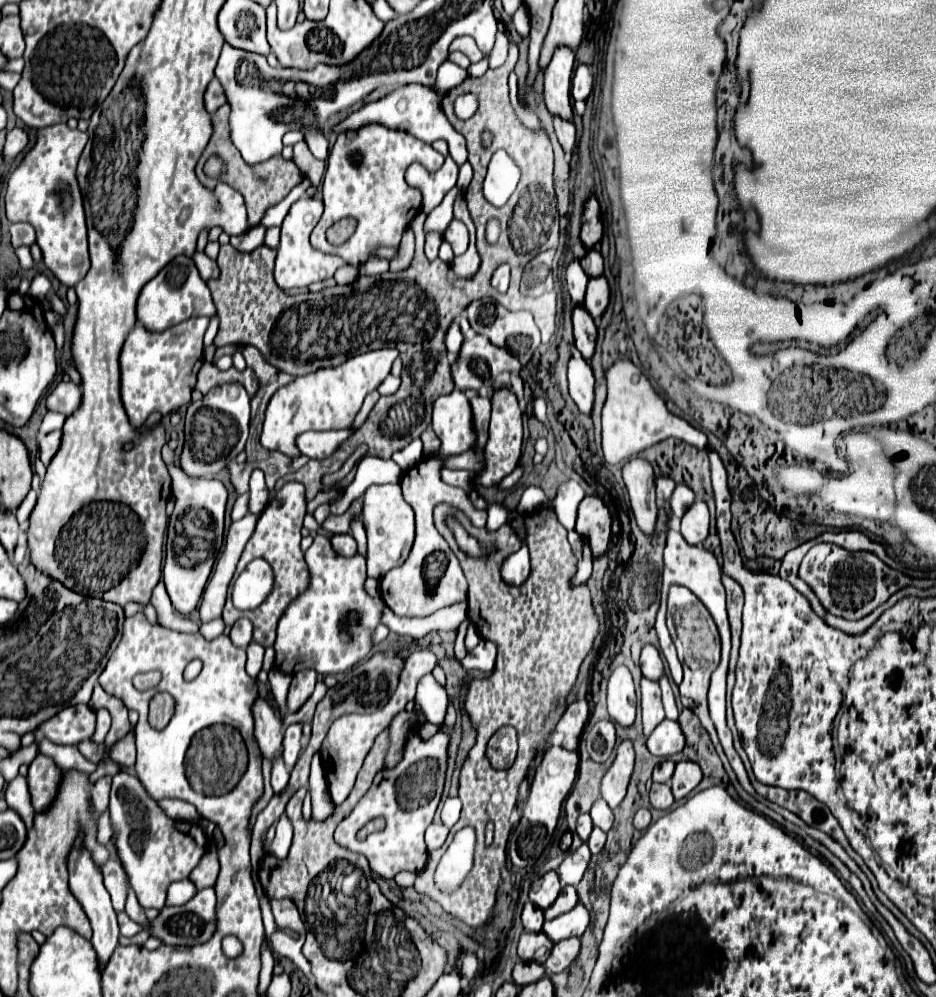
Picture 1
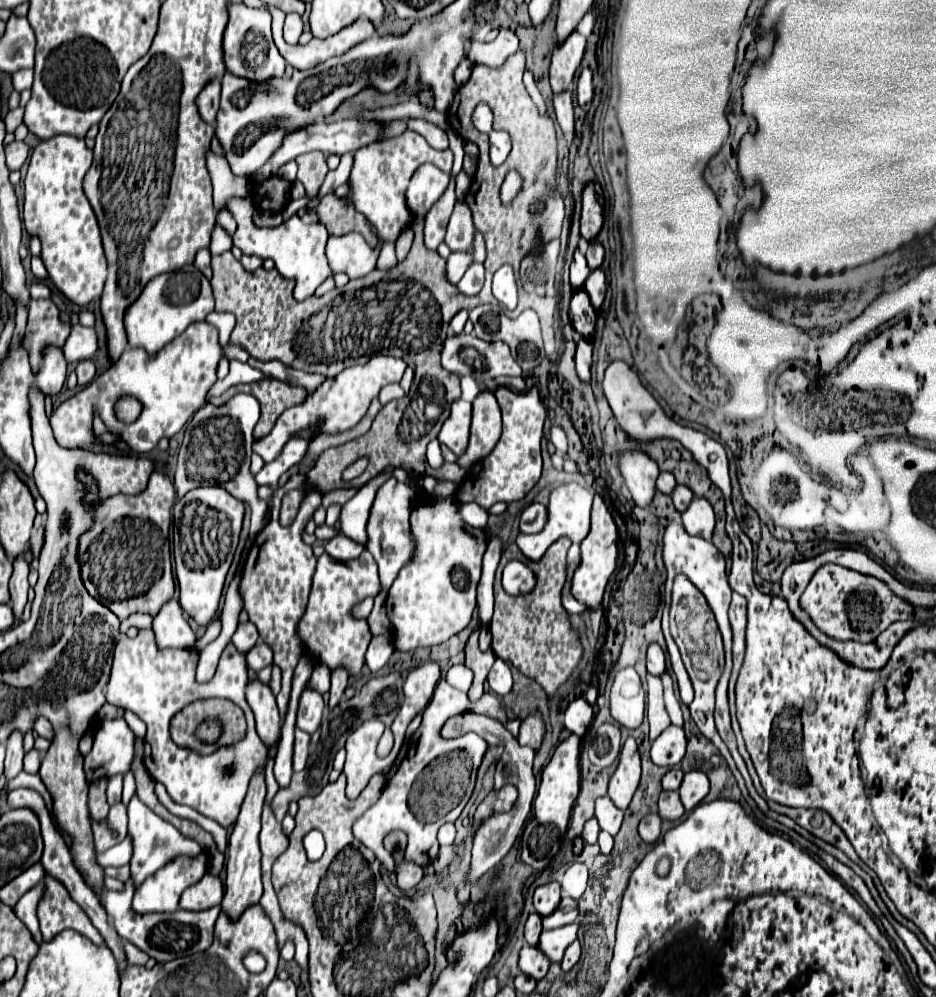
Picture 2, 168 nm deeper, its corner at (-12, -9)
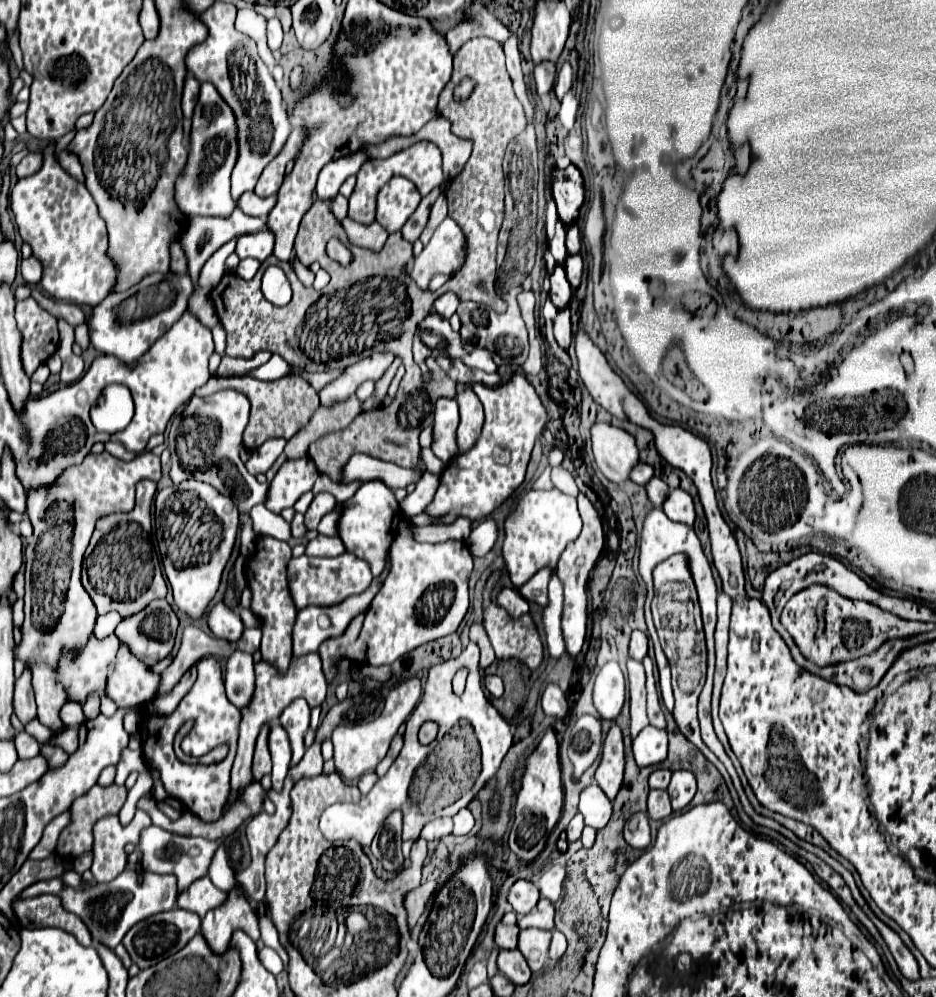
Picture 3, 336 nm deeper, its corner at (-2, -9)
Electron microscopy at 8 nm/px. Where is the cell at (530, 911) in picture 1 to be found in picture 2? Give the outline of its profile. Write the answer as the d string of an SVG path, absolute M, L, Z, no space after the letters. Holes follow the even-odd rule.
M530 913L528 919L526 919L526 925L524 925L524 939L526 939L532 947L538 943L540 931L542 931L542 917L540 917L538 913Z

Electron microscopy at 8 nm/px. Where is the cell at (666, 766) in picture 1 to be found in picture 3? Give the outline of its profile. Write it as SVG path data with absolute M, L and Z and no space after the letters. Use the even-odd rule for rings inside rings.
M656 769L650 775L650 789L666 789L668 783L670 783L670 777L672 777L672 771L668 771L668 769Z

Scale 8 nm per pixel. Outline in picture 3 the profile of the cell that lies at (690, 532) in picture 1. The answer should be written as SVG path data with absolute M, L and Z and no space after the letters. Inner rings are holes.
M672 489L668 499L664 501L662 505L664 513L668 515L670 521L676 521L676 523L684 523L688 527L694 527L694 521L696 521L696 511L694 511L694 501L692 497L682 491L682 489Z

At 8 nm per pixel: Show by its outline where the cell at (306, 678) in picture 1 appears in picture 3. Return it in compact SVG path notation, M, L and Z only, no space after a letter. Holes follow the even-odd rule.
M296 699L292 701L280 715L282 727L288 731L290 745L292 745L292 761L296 763L304 753L304 733L310 725L310 707L306 701Z

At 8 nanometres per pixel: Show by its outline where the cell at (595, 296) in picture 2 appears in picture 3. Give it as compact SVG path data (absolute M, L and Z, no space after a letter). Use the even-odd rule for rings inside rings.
M570 255L570 257L566 259L564 269L566 269L566 277L568 277L572 289L578 289L578 287L580 287L580 281L582 281L582 271L584 271L584 261L582 261L582 257L580 257L580 255Z

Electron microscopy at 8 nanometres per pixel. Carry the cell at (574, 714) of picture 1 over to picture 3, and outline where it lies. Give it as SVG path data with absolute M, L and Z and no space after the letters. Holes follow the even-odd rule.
M548 685L542 695L542 709L548 717L566 719L570 715L570 703L558 685Z

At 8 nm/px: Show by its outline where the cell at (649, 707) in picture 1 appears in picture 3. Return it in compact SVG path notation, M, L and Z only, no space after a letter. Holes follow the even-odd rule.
M628 659L628 691L630 691L630 733L636 737L650 725L646 715L646 673L642 663Z

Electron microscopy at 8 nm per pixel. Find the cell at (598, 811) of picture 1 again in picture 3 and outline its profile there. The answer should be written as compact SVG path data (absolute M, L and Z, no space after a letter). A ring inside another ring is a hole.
M596 783L580 793L580 807L578 809L584 815L584 823L588 827L594 827L596 831L604 829L610 815L612 815L610 799L602 793L602 789Z

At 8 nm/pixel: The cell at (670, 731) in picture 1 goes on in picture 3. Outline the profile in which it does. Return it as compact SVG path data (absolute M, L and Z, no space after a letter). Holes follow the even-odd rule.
M648 725L640 731L640 735L632 741L634 757L640 767L658 765L668 755L668 733L666 729L658 729Z

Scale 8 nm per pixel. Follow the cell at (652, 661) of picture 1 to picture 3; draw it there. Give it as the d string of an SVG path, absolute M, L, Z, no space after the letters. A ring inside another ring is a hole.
M634 631L630 641L630 657L636 661L642 661L646 655L648 655L648 639L642 631Z

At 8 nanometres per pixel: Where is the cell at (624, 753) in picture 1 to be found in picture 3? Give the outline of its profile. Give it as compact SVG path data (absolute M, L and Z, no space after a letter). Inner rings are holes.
M612 725L604 739L602 749L602 761L596 769L596 783L606 793L610 801L618 795L622 787L624 777L624 743L622 743L622 731L618 725Z

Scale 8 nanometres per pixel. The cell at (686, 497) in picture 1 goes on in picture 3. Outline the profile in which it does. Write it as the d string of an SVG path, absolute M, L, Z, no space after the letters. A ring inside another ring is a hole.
M654 477L654 479L646 485L646 491L648 491L648 499L650 499L656 507L662 507L662 503L666 501L666 497L668 497L668 493L670 493L670 487L668 487L662 479Z

